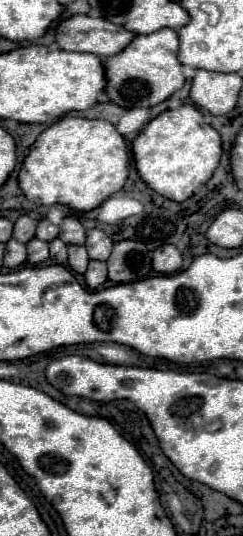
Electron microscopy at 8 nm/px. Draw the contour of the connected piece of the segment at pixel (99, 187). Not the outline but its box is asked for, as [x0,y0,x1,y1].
[18,115,130,211]

